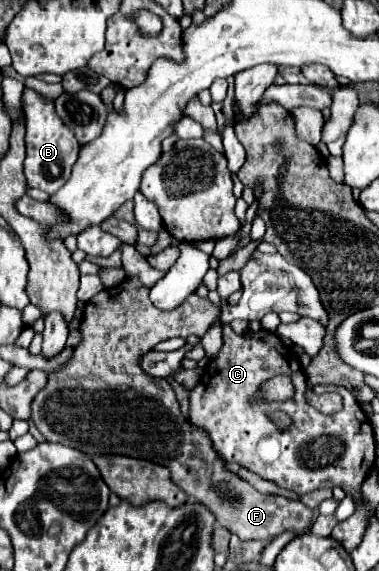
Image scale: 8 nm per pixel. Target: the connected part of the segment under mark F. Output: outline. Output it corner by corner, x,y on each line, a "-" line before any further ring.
126,277
120,285
110,287
94,295
84,309
84,319
80,323
82,343
74,349
74,357
68,367
48,377
46,389
42,389
32,401
32,421
46,437
46,441
62,443
84,451
86,455
126,455
136,459
146,459
158,465
164,465
172,473
172,481
194,501
202,503
212,511
216,521
226,527
230,533
238,535
242,541
252,539
272,539
284,531
304,533
308,531
308,517
312,509
306,507
300,499
286,499
282,495
262,495
252,485
242,481
238,475
232,475
224,469
224,461
212,449
208,435
192,427
188,419
182,417
176,395
164,379
154,379
138,367
138,357
148,353
156,343
174,337
186,338
189,335
203,335
220,319
220,307
190,295
172,311
162,311
152,305
148,297
150,289
140,285
138,277

